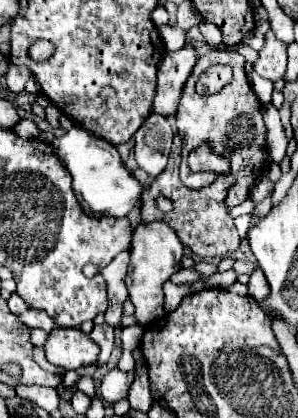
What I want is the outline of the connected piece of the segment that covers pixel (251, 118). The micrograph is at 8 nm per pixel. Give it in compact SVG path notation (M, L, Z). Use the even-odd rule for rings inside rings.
M209 52L205 56L201 56L191 72L191 76L187 78L183 92L181 92L181 100L179 100L179 108L177 108L177 130L179 136L183 140L183 160L181 160L181 180L185 186L189 188L203 188L209 186L217 174L215 172L191 172L187 168L187 156L193 148L201 146L201 144L209 144L215 148L215 152L225 154L229 158L231 170L229 174L235 178L235 184L229 188L229 196L227 196L227 206L237 206L241 204L247 194L251 184L263 174L263 160L265 160L265 136L267 136L267 128L263 124L263 114L261 114L261 102L257 100L247 74L243 70L243 62L245 58L237 52ZM211 64L229 64L233 68L233 82L227 84L221 92L211 94L211 96L201 96L195 92L195 82L201 74L201 70L209 68Z

